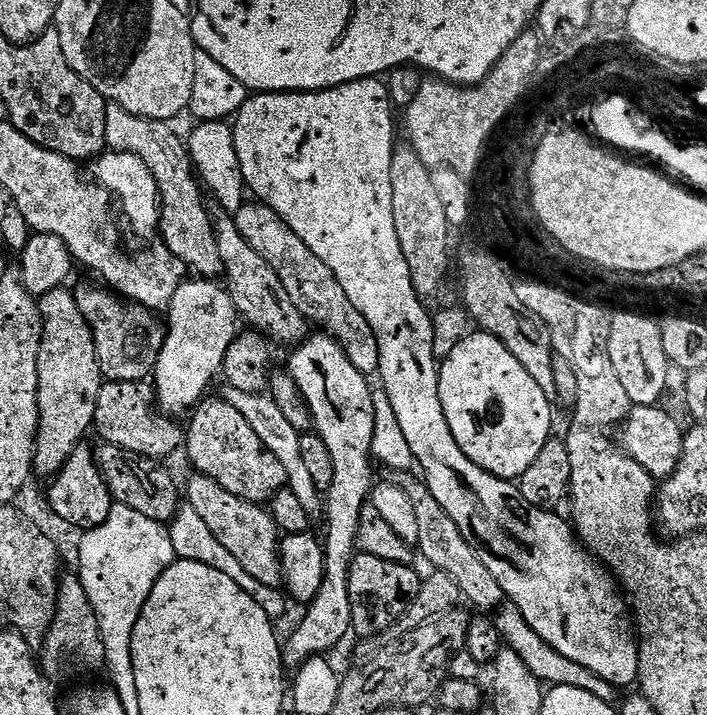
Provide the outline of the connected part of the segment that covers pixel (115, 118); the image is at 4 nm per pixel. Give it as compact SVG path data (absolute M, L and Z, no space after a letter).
M108 104L106 110L106 142L108 148L114 152L129 152L142 160L150 170L154 182L160 191L160 226L158 236L164 239L163 247L171 256L182 258L184 265L197 277L216 278L222 272L222 258L218 258L218 244L216 231L212 226L213 217L208 216L204 206L202 186L192 167L192 157L188 155L188 145L172 129L171 123L162 120L142 118L138 114L130 114L130 110L122 110L122 106Z

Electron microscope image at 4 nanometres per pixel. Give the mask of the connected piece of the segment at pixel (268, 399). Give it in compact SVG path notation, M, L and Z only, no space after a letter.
M225 387L223 391L223 400L230 402L230 406L234 406L234 410L238 410L238 414L242 414L242 418L246 418L246 422L250 422L254 434L258 434L258 438L262 438L266 450L270 450L270 454L274 454L274 458L278 458L278 462L282 462L288 479L286 487L294 490L294 494L302 502L302 507L309 518L319 517L322 512L322 496L317 492L314 481L310 479L310 470L306 466L305 460L302 459L301 429L290 426L286 414L282 414L282 410L278 410L278 402L274 402L271 395L242 394L242 390L234 390L230 387Z

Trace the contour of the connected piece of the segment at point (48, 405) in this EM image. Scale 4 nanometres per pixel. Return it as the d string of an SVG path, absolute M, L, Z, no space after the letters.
M61 286L50 290L46 295L39 297L38 303L40 306L40 349L38 350L38 410L40 411L40 421L38 422L38 430L36 431L36 449L32 451L32 467L34 469L35 475L47 476L47 478L52 478L60 472L70 458L75 452L75 448L78 447L82 441L85 439L84 435L87 434L88 428L93 427L94 421L96 419L96 407L98 406L98 394L100 393L100 385L102 383L102 377L100 375L100 367L96 361L96 347L93 344L92 331L90 330L86 318L82 318L82 310L78 310L78 302L76 301L75 295L71 291L67 292L67 287Z

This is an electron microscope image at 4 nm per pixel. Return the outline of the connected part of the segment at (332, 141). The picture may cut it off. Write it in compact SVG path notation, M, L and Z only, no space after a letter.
M380 78L355 80L337 88L326 88L323 92L265 92L249 95L245 104L235 114L232 124L234 150L238 150L238 166L242 166L247 191L251 195L253 192L256 195L253 197L259 203L276 211L282 218L282 222L286 222L286 226L290 226L290 230L294 230L294 234L298 234L298 238L302 238L302 242L306 242L306 246L310 246L310 250L314 250L314 255L322 258L322 262L326 262L326 266L330 266L334 278L338 280L338 286L342 286L342 290L346 292L346 298L350 298L354 310L358 310L358 314L362 314L362 318L366 318L372 336L378 344L378 362L380 363L378 373L380 382L378 384L389 395L391 409L394 410L395 417L398 418L399 428L402 430L403 437L406 438L407 445L410 446L415 467L418 470L420 468L421 473L419 472L419 475L422 477L425 486L430 490L430 494L434 494L438 506L442 506L442 510L446 510L446 514L450 514L450 518L454 518L454 526L458 526L458 530L462 530L462 538L466 538L466 542L476 551L478 558L482 558L482 566L486 566L486 570L490 570L490 574L494 574L494 578L498 578L498 586L502 586L502 590L506 590L506 594L518 606L518 610L522 610L522 618L526 618L526 622L530 622L530 626L538 634L538 638L542 638L547 644L554 646L554 650L558 650L558 654L578 662L578 666L586 666L586 670L594 670L594 674L613 684L617 690L624 690L627 684L635 685L640 675L638 670L640 645L634 631L634 620L630 615L630 605L620 585L617 584L616 577L580 543L573 525L565 517L547 508L530 506L530 502L526 502L526 498L522 498L519 487L513 481L498 478L494 474L482 470L482 466L470 462L470 458L466 458L466 454L462 454L462 446L458 446L458 442L450 430L450 422L446 422L446 410L442 410L442 398L438 394L440 369L438 367L438 353L434 350L434 326L432 325L434 316L431 311L428 313L424 309L425 301L414 290L410 278L410 266L406 266L406 258L402 254L402 242L398 242L398 230L394 230L394 186L390 174L394 151L392 112L394 113L394 105L392 99L388 97L387 83Z

